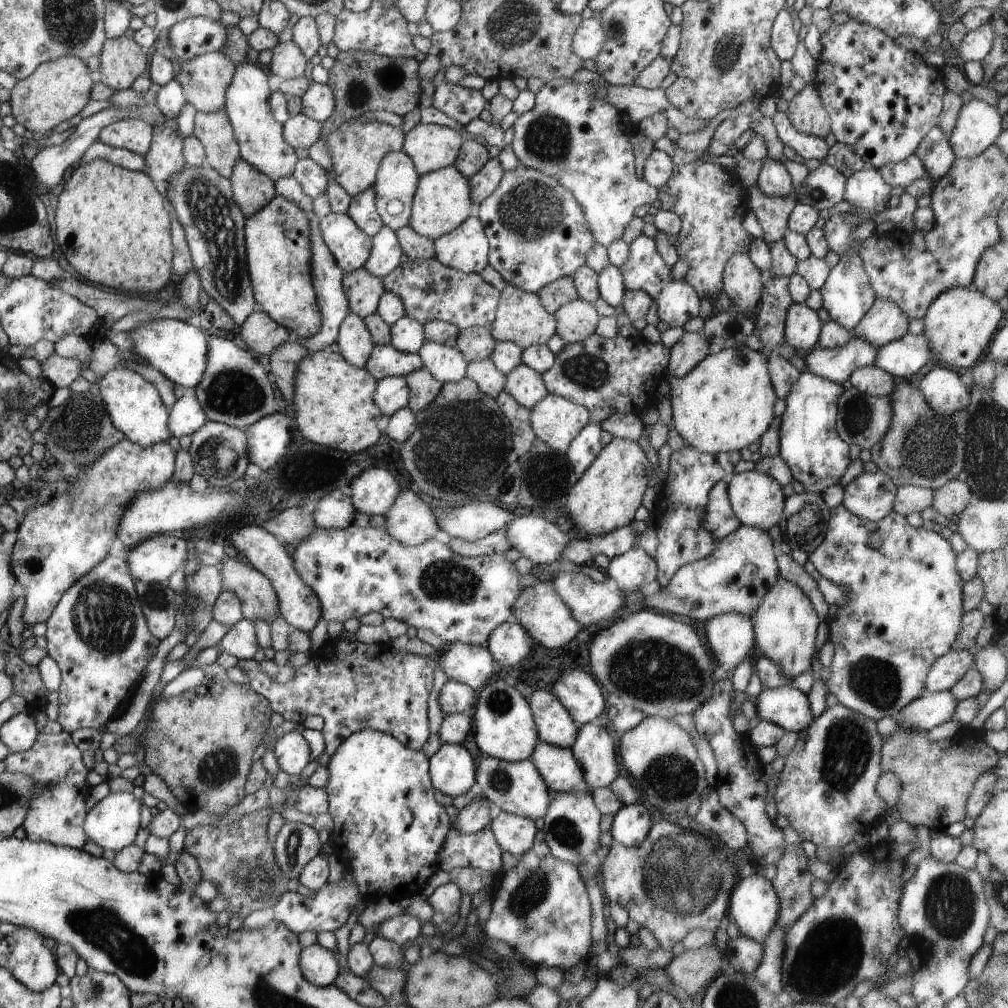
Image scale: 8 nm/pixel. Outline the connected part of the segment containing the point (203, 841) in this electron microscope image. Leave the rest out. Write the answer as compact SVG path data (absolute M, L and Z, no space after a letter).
M269 809L254 811L225 827L197 825L186 833L183 850L197 858L204 880L222 888L220 896L224 895L228 901L226 911L231 914L242 912L248 916L251 912L274 906L286 891L296 888L296 882L290 884L279 864L274 864L275 850L266 838Z

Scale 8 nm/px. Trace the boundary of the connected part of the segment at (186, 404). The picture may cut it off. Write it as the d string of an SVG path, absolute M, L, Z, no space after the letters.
M187 390L169 409L171 417L167 420L167 427L171 436L179 439L194 434L208 421L194 390Z

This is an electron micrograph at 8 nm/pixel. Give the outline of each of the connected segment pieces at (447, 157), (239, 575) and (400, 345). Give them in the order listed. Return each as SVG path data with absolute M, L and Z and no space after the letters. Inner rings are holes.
M418 123L407 134L403 151L413 160L420 176L452 166L462 152L462 134L438 124Z
M225 556L218 568L223 590L239 596L244 619L269 622L274 615L280 615L278 595L267 575L256 571L242 557Z
M404 315L391 324L390 344L404 353L418 353L427 341L426 328L423 324Z

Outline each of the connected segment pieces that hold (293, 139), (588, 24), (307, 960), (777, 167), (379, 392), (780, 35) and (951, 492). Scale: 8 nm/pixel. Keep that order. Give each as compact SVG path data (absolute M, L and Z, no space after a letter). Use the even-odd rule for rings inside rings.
M302 112L291 115L283 122L284 138L297 150L309 149L321 138L322 125L321 122L308 118Z
M598 18L583 19L572 39L571 50L583 61L593 59L603 49L606 33Z
M319 943L304 948L300 966L308 980L319 987L332 985L341 972L334 952Z
M768 156L762 161L757 185L764 194L773 197L794 195L794 186L790 174L779 159L770 159Z
M386 377L378 380L375 390L375 405L383 411L384 416L392 416L401 408L407 407L410 391L405 377Z
M782 9L771 26L771 46L779 59L790 61L798 46L796 15Z
M963 476L948 481L939 489L934 490L933 507L937 512L946 517L956 516L969 503L973 492L965 483Z

